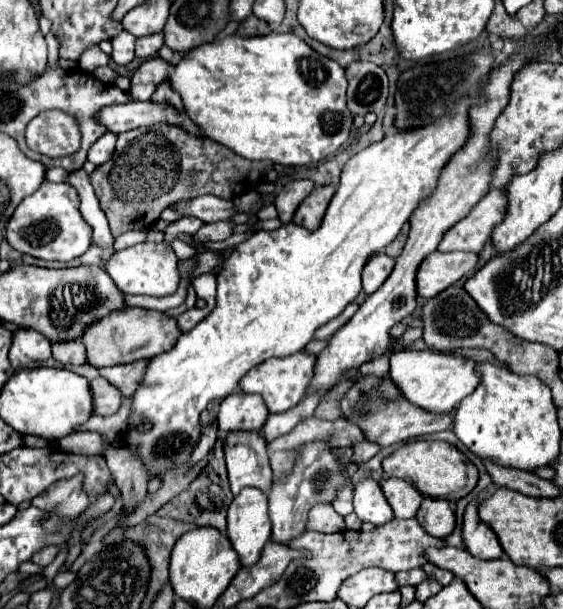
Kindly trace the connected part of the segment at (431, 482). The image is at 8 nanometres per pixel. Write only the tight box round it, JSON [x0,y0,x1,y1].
[383,440,479,502]

